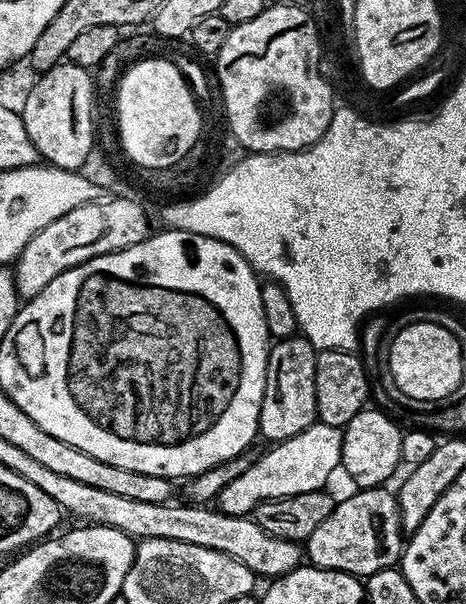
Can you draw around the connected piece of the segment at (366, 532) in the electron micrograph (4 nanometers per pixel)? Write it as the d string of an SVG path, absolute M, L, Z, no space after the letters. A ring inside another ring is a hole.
M387 487L362 488L337 503L336 509L310 534L306 542L306 560L313 568L348 572L367 578L378 570L393 567L402 556L400 508Z

